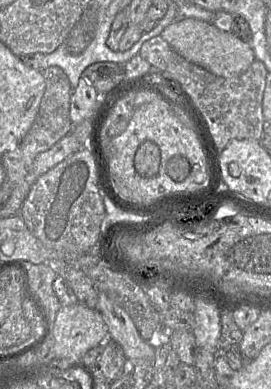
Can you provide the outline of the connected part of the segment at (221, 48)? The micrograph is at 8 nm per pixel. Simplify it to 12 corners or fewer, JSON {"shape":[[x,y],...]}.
{"shape":[[185,18],[160,36],[187,61],[237,77],[252,47],[211,22]]}

